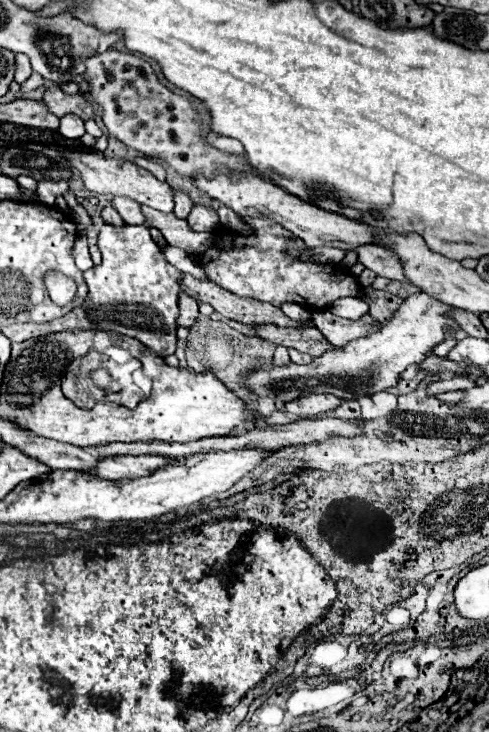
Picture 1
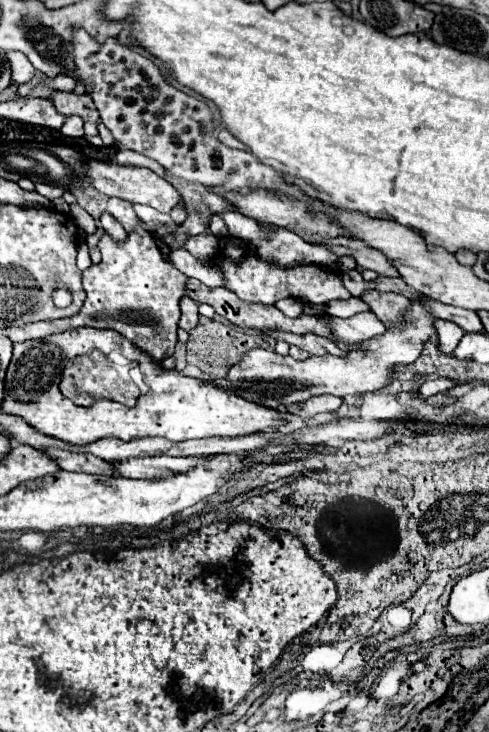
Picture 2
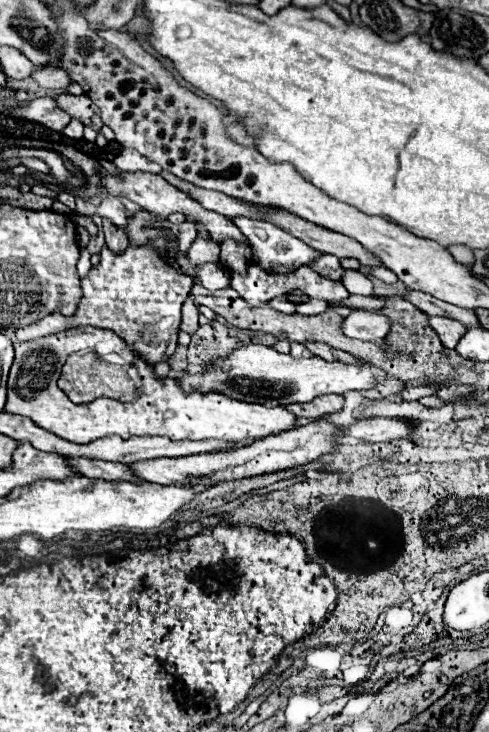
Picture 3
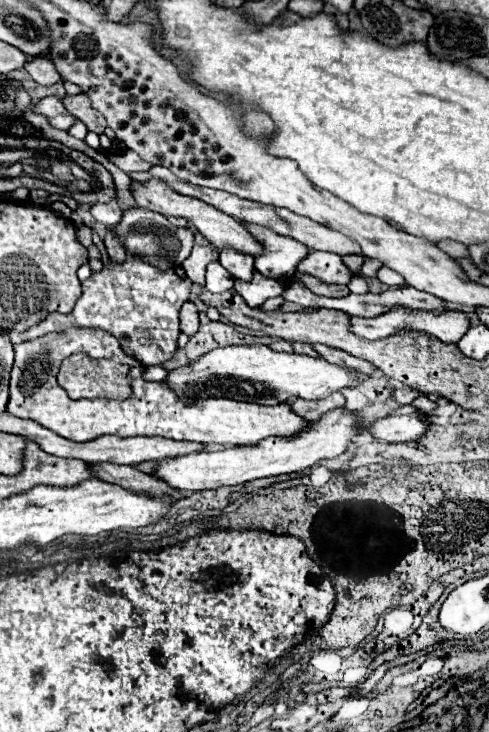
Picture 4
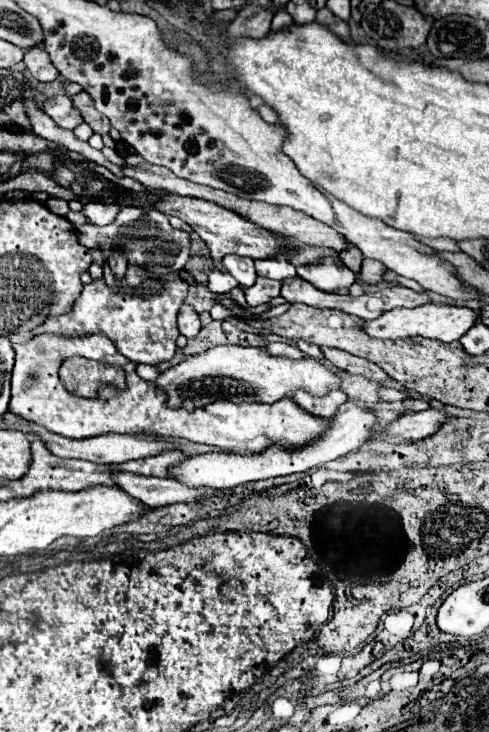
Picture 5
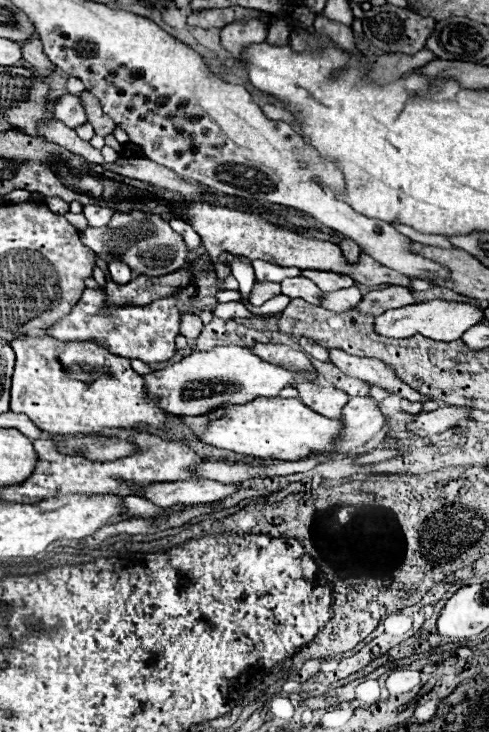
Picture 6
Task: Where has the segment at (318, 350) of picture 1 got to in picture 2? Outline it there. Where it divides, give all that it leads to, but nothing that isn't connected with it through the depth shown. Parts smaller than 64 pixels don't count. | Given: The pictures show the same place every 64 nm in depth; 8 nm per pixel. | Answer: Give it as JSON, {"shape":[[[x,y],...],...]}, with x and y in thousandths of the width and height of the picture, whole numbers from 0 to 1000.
{"shape":[[[548,454],[556,462],[573,462],[589,470],[605,470],[609,475],[642,484],[642,486],[663,486],[663,484],[679,484],[679,486],[708,486],[708,481],[699,481],[695,475],[687,475],[687,470],[679,470],[671,462],[654,462],[642,456],[626,456],[626,459],[601,459],[589,454]]]}

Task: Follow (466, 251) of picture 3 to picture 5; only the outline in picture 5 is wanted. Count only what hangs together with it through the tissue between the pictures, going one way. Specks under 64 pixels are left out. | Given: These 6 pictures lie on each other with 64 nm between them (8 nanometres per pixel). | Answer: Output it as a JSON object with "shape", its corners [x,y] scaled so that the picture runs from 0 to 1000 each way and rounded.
{"shape":[[[855,325],[863,333],[879,336],[879,339],[892,339],[896,344],[941,344],[941,339],[933,336],[928,328],[920,325]]]}

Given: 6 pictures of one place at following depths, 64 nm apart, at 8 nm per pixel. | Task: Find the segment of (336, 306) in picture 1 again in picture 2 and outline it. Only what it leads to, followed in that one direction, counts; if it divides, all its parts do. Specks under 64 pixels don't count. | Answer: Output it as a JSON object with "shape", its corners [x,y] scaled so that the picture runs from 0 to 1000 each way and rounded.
{"shape":[[[712,407],[712,410],[679,410],[667,415],[667,429],[691,432],[691,434],[716,434],[728,426],[748,426],[748,415],[736,407]]]}

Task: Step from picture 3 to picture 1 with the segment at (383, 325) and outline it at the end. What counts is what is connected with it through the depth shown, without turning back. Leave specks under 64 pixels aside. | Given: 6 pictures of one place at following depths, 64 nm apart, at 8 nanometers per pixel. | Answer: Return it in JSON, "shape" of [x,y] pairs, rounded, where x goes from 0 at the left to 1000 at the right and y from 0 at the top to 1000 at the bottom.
{"shape":[[[642,426],[638,437],[646,448],[663,456],[663,462],[683,473],[703,473],[716,464],[744,462],[777,451],[777,445],[769,445],[769,437],[757,429],[740,432],[736,437],[708,437],[675,426]]]}

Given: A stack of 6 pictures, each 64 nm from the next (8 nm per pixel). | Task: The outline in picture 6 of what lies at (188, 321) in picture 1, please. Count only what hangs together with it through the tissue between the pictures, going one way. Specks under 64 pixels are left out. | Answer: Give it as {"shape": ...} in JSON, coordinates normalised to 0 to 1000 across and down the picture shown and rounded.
{"shape":[[[372,429],[372,443],[368,443],[368,456],[380,459],[384,464],[401,464],[413,454],[413,437],[401,429]]]}

